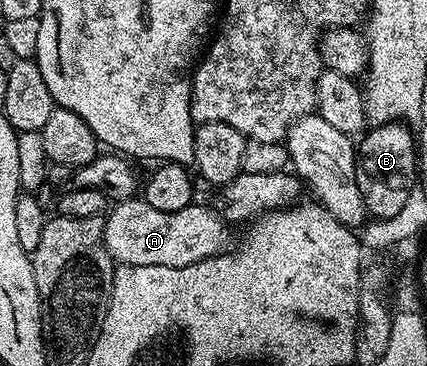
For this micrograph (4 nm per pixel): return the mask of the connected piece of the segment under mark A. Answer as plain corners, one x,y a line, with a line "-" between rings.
134,196
118,201
114,206
117,207
104,215
105,243
114,263
183,268
214,258
226,249
225,241
229,238
226,223
208,205
194,204
179,208
179,212
159,212
159,208
151,208
144,197

